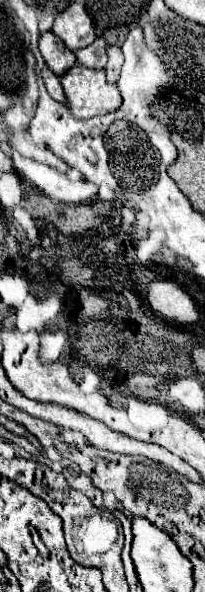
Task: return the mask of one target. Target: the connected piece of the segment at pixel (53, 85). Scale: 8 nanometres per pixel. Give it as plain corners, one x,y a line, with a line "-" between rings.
44,68
44,70
42,70
42,78
44,78
44,84
46,84
48,94
50,94
54,100
66,104
66,96
64,96
64,90
62,90
62,86
60,86
58,76
56,76
50,68

